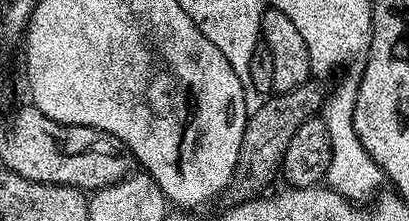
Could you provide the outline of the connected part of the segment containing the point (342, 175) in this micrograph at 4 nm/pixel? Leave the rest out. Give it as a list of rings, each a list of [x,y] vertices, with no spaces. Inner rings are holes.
[[[352,78],[344,81],[331,96],[329,93],[325,97],[320,115],[325,120],[328,134],[332,138],[332,162],[328,166],[325,183],[351,202],[366,202],[383,187],[381,184],[384,184],[384,177],[380,166],[370,157],[368,150],[364,150],[354,129],[354,99],[357,93],[358,80]]]

